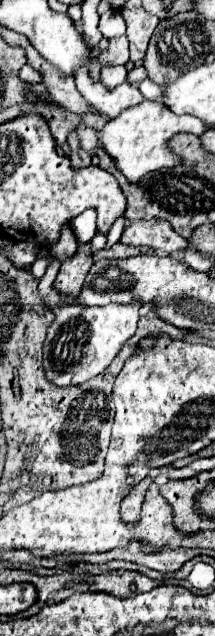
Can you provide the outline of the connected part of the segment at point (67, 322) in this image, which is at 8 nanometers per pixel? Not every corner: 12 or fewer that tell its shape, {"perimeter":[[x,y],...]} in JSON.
{"perimeter":[[140,304],[48,306],[46,380],[102,374],[136,332]]}

